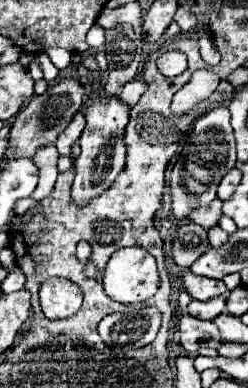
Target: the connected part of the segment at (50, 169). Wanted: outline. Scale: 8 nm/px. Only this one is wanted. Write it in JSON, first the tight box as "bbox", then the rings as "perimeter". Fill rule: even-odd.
{"bbox":[31,145,59,201],"perimeter":[[[46,145],[38,149],[38,153],[34,155],[34,163],[39,170],[39,180],[31,197],[36,201],[41,201],[51,194],[59,175],[57,168],[59,157],[55,145]]]}

